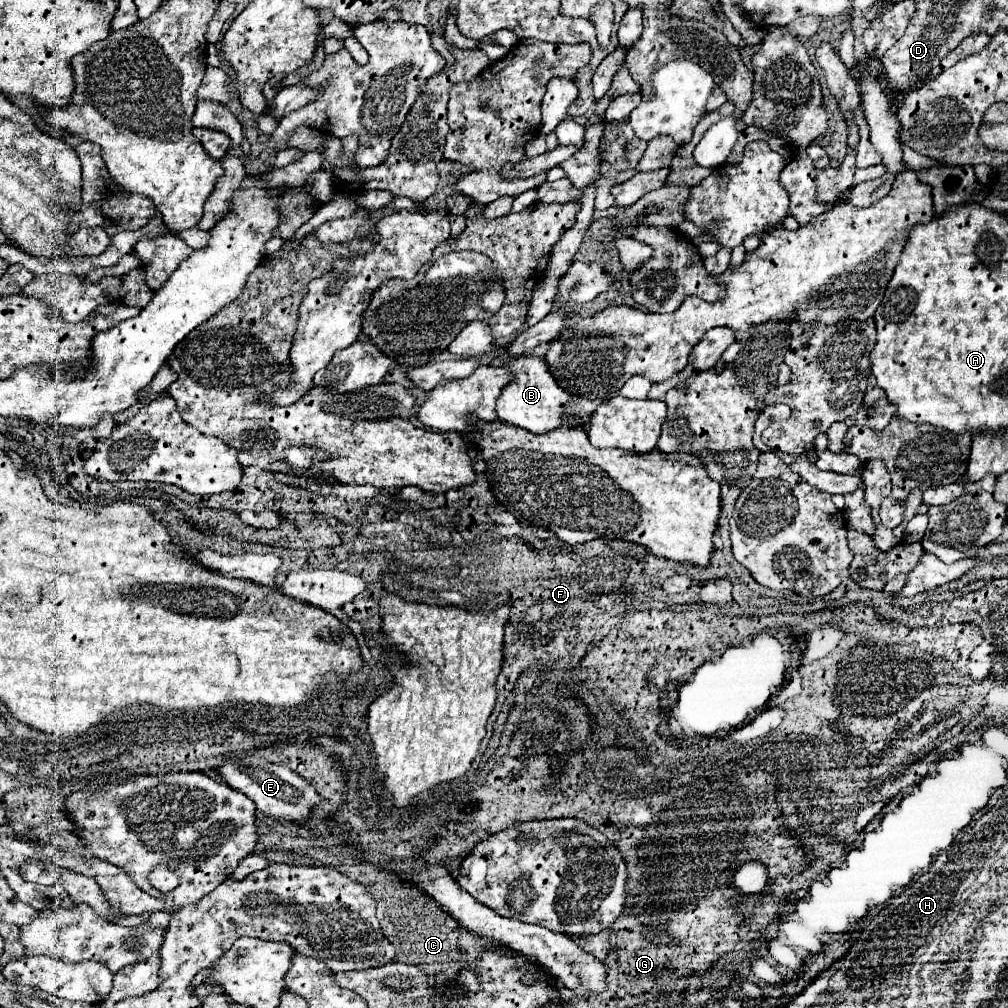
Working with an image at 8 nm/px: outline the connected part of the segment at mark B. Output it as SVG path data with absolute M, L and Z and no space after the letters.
M534 355L510 361L506 367L512 369L512 373L516 373L516 381L512 385L508 385L508 389L504 389L500 401L496 403L498 419L506 425L514 425L514 427L526 429L530 433L548 433L548 431L568 423L570 427L576 425L576 427L582 427L584 431L588 431L592 413L608 401L608 399L586 399L586 397L568 393L550 375L548 365Z

